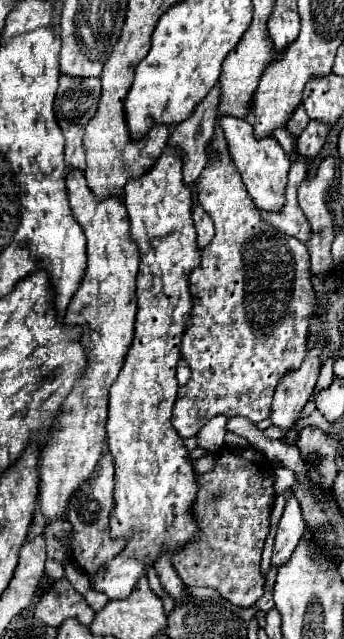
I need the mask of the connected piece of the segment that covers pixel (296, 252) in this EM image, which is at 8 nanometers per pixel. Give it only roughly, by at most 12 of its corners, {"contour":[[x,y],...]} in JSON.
{"contour":[[220,122],[198,178],[182,438],[270,418],[306,356],[310,254],[260,218]]}

